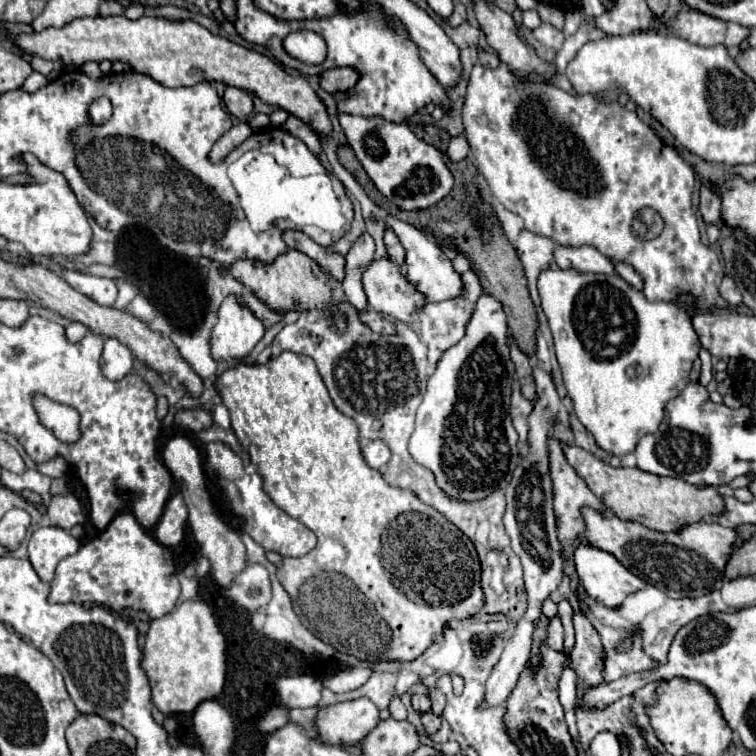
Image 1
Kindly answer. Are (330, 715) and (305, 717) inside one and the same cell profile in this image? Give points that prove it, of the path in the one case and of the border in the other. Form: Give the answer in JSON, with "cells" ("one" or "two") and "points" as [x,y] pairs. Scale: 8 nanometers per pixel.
{"cells":"two","points":[[319,738],[320,732],[316,725],[316,719],[320,707]]}

